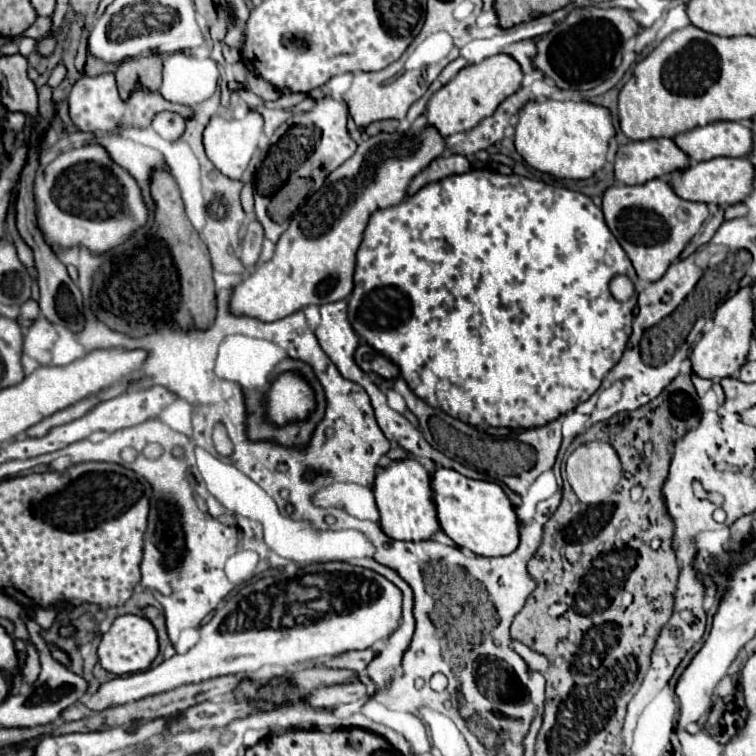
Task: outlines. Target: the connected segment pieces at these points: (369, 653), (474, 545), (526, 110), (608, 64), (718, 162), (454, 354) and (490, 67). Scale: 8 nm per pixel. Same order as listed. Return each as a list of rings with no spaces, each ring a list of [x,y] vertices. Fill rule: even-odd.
[[[367,648],[367,650],[361,650],[361,652],[347,652],[339,658],[333,658],[329,662],[325,662],[325,666],[329,668],[349,668],[349,670],[357,670],[357,672],[363,672],[367,670],[367,664],[377,656],[377,650],[375,648]]]
[[[439,468],[433,472],[433,492],[435,492],[435,504],[437,504],[437,516],[441,530],[461,548],[469,548],[471,552],[479,556],[505,556],[511,554],[519,546],[519,518],[515,514],[515,508],[503,488],[495,482],[483,482],[483,480],[471,480],[455,470]]]
[[[529,102],[519,112],[515,148],[523,160],[539,172],[555,178],[585,180],[605,166],[609,140],[615,136],[611,112],[591,102]]]
[[[575,8],[555,30],[537,42],[535,68],[553,78],[559,88],[591,90],[599,86],[621,64],[621,46],[639,32],[639,24],[623,8]]]
[[[713,158],[707,162],[699,162],[689,170],[673,172],[669,176],[669,182],[683,200],[729,206],[729,204],[741,204],[751,194],[753,178],[755,178],[755,166],[749,162],[749,158]]]
[[[485,168],[469,170],[459,176],[447,176],[443,180],[437,180],[435,184],[427,184],[403,202],[383,210],[375,210],[371,214],[355,258],[355,288],[347,302],[349,322],[359,338],[363,338],[371,348],[381,352],[399,368],[401,378],[407,382],[413,394],[429,406],[439,408],[471,426],[479,426],[485,420],[489,426],[529,430],[545,426],[559,416],[575,410],[581,402],[589,400],[589,396],[601,386],[605,374],[623,356],[623,350],[627,348],[627,340],[631,336],[631,322],[637,298],[619,302],[611,296],[609,282],[619,274],[629,276],[633,282],[639,280],[631,260],[627,260],[627,254],[623,252],[623,248],[619,248],[615,236],[611,236],[611,230],[603,220],[601,208],[597,208],[589,196],[515,174],[505,176]]]
[[[495,54],[479,64],[469,64],[449,84],[445,84],[439,92],[435,92],[427,104],[425,116],[429,124],[439,128],[443,136],[467,132],[473,126],[477,126],[483,118],[491,116],[505,98],[515,94],[521,86],[521,80],[523,70],[519,62],[509,54]]]

